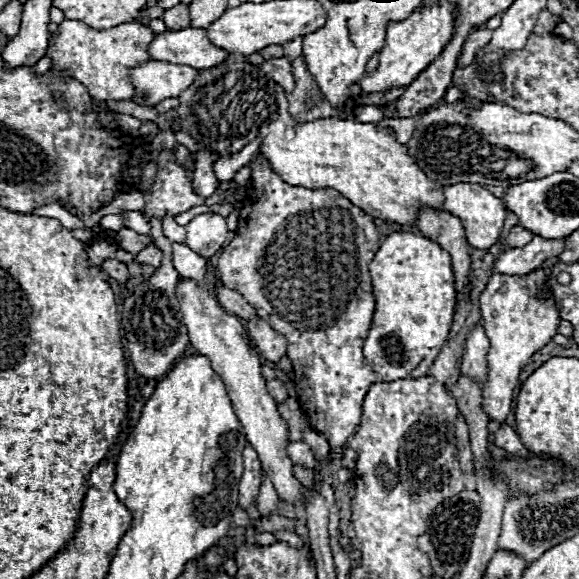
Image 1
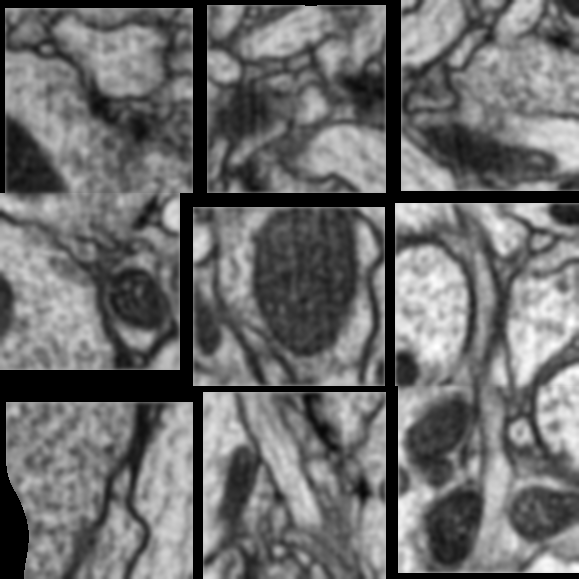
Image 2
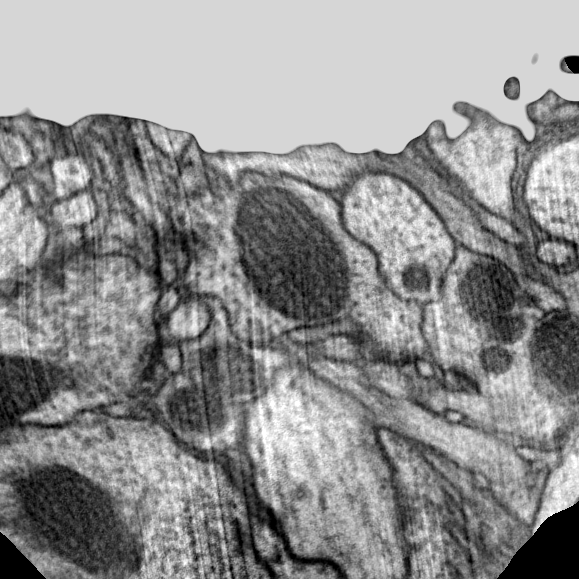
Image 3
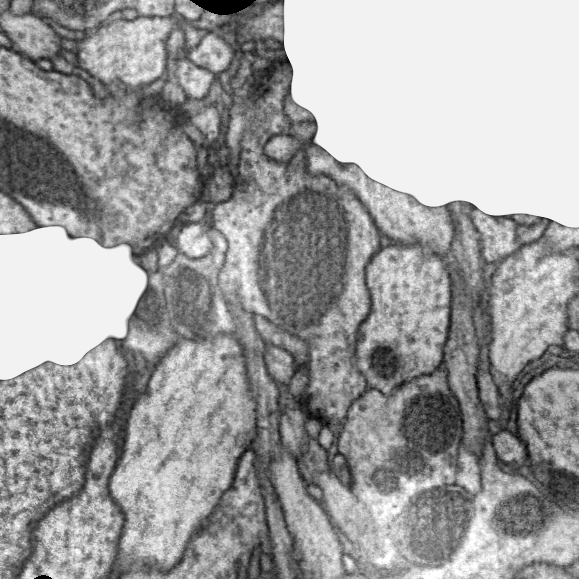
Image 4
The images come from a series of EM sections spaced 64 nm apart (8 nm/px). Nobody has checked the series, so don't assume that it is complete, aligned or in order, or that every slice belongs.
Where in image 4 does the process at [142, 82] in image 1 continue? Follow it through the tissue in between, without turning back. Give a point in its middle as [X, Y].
[196, 81]

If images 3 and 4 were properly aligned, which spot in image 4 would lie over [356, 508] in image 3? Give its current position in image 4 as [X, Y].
[179, 490]

